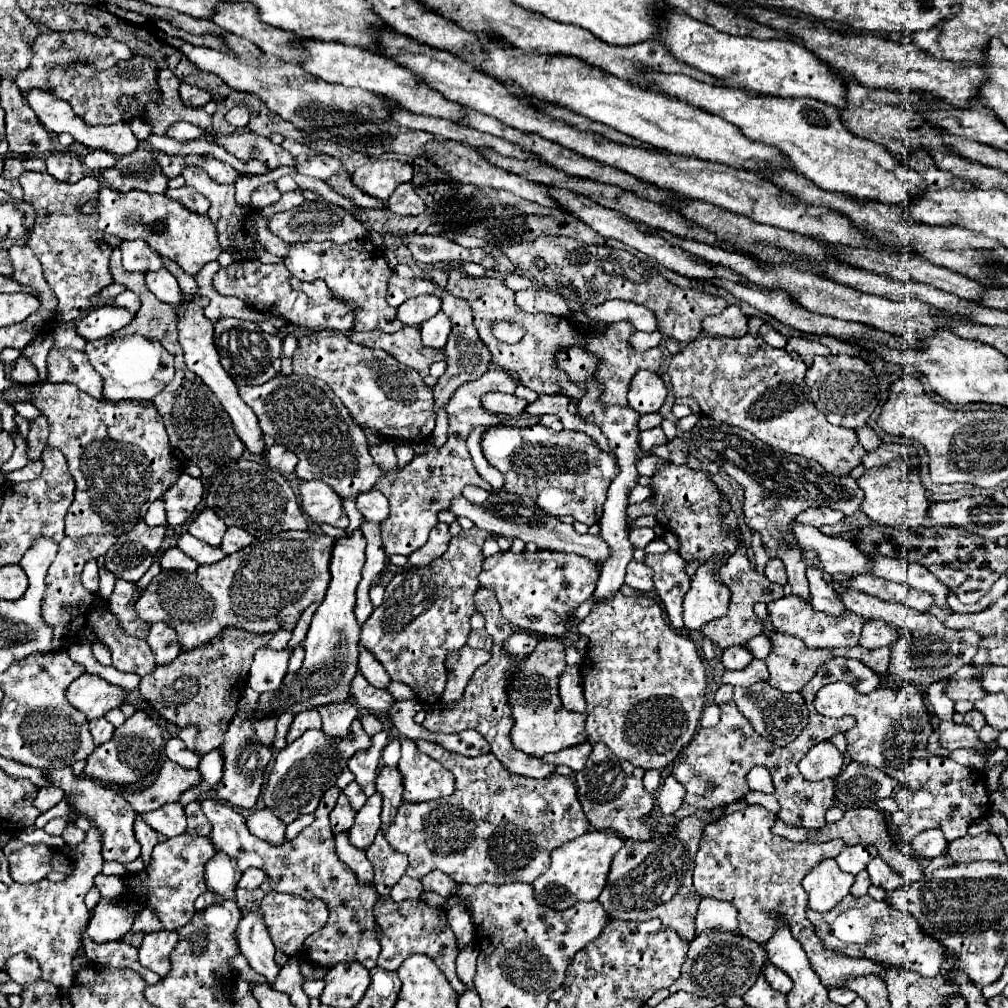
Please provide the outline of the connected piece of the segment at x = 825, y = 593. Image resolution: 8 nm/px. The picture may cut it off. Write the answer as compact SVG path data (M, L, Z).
M809 566L805 574L807 574L809 588L811 588L811 606L815 610L827 612L831 616L843 614L845 606L841 602L835 602L835 594L833 594L831 586L823 580L823 570L817 566Z

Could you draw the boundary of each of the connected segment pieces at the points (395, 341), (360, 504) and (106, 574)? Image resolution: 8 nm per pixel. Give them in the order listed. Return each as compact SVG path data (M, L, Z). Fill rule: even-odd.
M405 326L395 334L385 334L385 332L347 332L353 342L373 346L373 348L383 348L389 352L393 358L397 358L401 364L415 368L421 376L429 374L429 366L437 360L445 360L445 348L435 350L435 348L425 348L421 346L419 338L419 328Z
M371 488L371 490L363 492L363 494L357 494L355 506L363 514L365 520L381 522L389 514L389 502L377 488Z
M103 568L99 574L101 574L99 598L107 602L107 600L109 600L109 596L111 596L111 592L113 592L113 586L115 586L115 580L117 580L117 578L115 578L115 576L113 576L113 574L111 574L107 568Z

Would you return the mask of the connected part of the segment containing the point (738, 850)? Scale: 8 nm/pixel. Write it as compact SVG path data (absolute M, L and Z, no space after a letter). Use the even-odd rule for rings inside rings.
M749 804L747 808L735 814L723 814L717 822L705 826L699 852L695 858L695 892L701 898L717 898L731 902L739 912L739 928L741 934L763 944L771 938L783 922L791 928L791 934L803 944L807 958L811 960L813 970L819 974L825 988L843 988L843 984L851 978L873 974L883 974L883 966L865 958L849 958L843 952L827 950L823 942L817 938L813 924L807 920L807 892L801 886L803 876L811 866L819 864L819 860L835 858L845 842L831 840L825 844L813 842L789 842L771 832L775 822L775 814L759 804Z

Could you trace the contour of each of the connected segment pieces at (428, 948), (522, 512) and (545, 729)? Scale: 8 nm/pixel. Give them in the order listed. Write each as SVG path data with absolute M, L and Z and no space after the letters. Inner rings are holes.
M381 898L375 904L375 920L381 926L381 954L377 966L385 970L397 970L405 958L411 954L427 954L435 960L439 970L451 978L453 990L463 996L467 986L457 978L455 974L455 958L459 950L455 950L455 938L451 934L451 928L447 926L447 914L443 908L433 908L421 900L403 900L399 904L387 902L387 898Z
M491 492L491 496L485 500L483 506L473 506L469 500L463 496L455 498L451 504L451 512L455 516L467 516L469 520L475 522L477 528L491 530L499 536L509 536L509 538L521 538L523 542L533 542L539 546L539 550L555 550L555 552L573 552L583 558L587 558L593 564L603 564L611 556L609 544L597 534L579 534L571 524L561 522L557 516L545 514L535 506L533 498L527 496L517 496L509 492Z
M545 638L539 640L535 650L521 658L513 666L513 676L507 686L507 698L513 718L511 744L515 750L521 750L529 756L543 756L547 752L559 752L563 748L575 746L587 740L585 734L585 714L569 712L561 706L559 698L559 678L565 672L565 646L559 640Z

